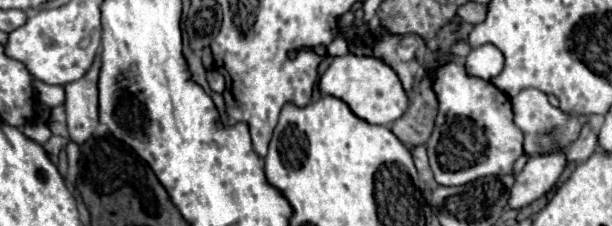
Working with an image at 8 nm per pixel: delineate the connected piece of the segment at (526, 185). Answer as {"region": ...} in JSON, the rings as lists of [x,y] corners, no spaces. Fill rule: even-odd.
{"region":[[[556,152],[552,156],[530,156],[510,190],[508,208],[520,210],[538,200],[540,196],[544,196],[556,184],[564,166],[566,166],[564,152]]]}

